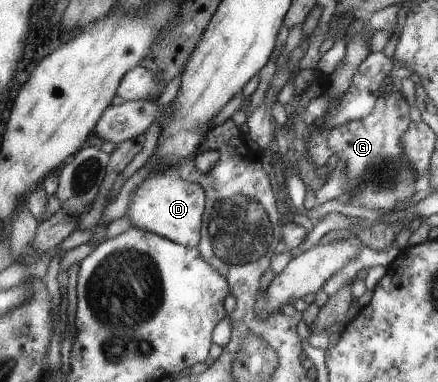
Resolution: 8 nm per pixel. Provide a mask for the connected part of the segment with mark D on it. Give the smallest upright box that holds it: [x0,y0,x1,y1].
[125,170,206,249]

